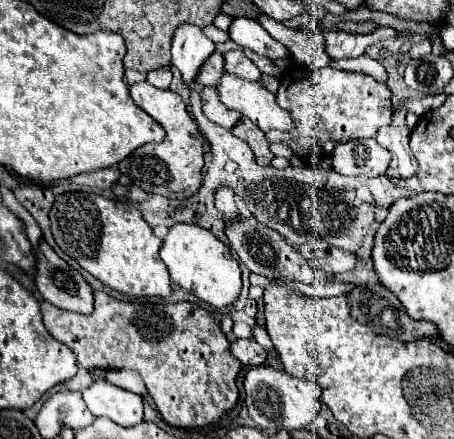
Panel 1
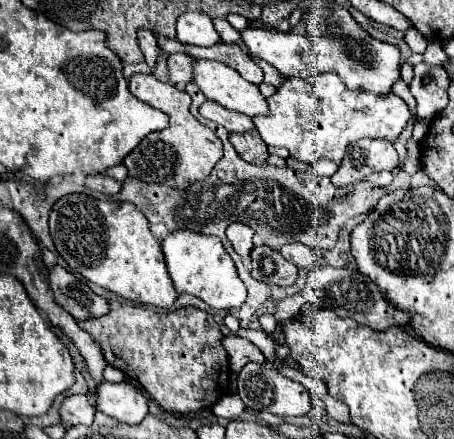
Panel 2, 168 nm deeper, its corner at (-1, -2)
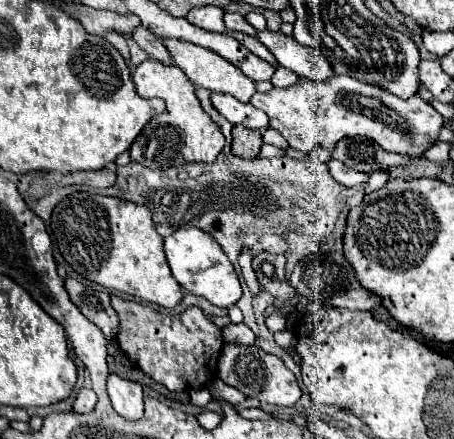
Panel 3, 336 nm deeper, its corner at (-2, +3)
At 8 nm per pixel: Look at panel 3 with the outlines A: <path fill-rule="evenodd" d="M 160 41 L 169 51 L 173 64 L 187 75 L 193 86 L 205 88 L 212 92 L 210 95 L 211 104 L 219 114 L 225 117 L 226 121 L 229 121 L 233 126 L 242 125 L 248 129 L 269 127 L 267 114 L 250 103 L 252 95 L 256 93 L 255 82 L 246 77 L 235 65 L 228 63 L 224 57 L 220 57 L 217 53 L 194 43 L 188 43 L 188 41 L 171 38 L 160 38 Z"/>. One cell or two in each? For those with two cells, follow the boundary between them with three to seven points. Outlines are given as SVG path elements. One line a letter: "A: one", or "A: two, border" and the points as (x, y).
A: two, border (212, 92), (227, 92), (236, 99), (249, 102)

